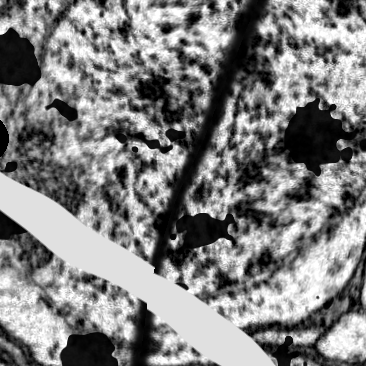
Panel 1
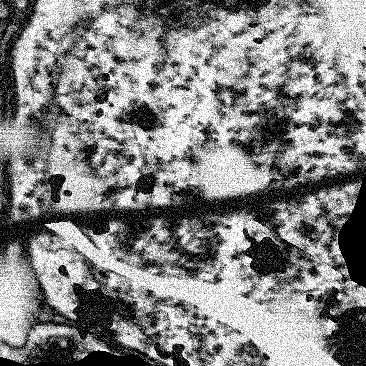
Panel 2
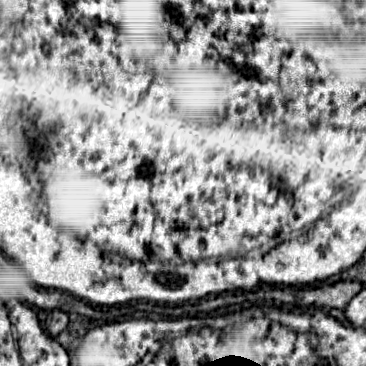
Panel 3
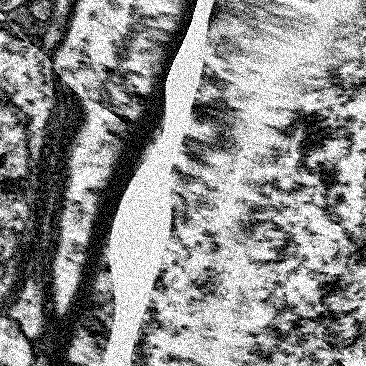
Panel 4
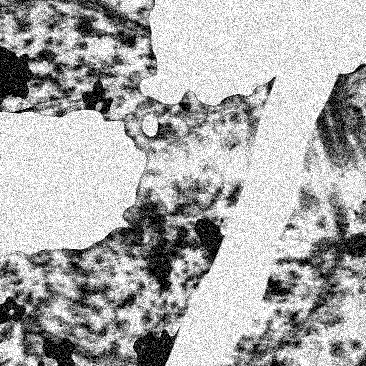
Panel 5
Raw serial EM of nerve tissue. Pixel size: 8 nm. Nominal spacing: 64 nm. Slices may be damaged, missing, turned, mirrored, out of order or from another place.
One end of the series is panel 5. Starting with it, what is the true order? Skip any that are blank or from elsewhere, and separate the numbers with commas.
5, 4, 3, 2, 1

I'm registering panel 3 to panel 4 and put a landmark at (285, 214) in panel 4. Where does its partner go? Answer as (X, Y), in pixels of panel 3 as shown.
(218, 46)

